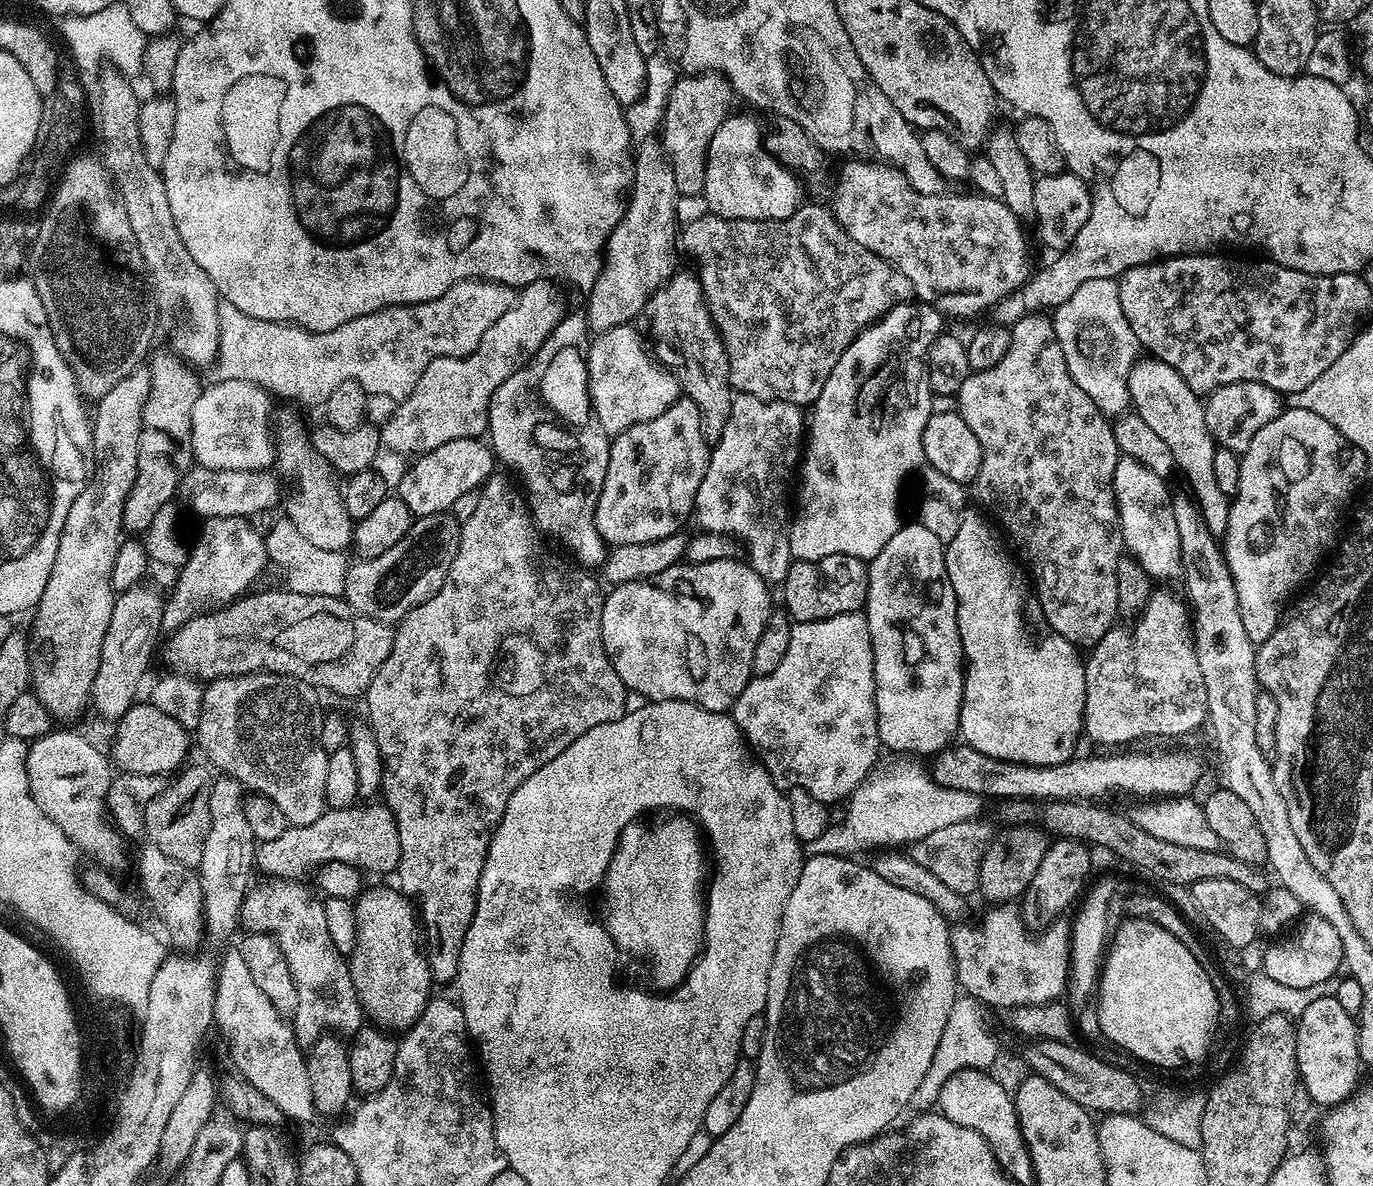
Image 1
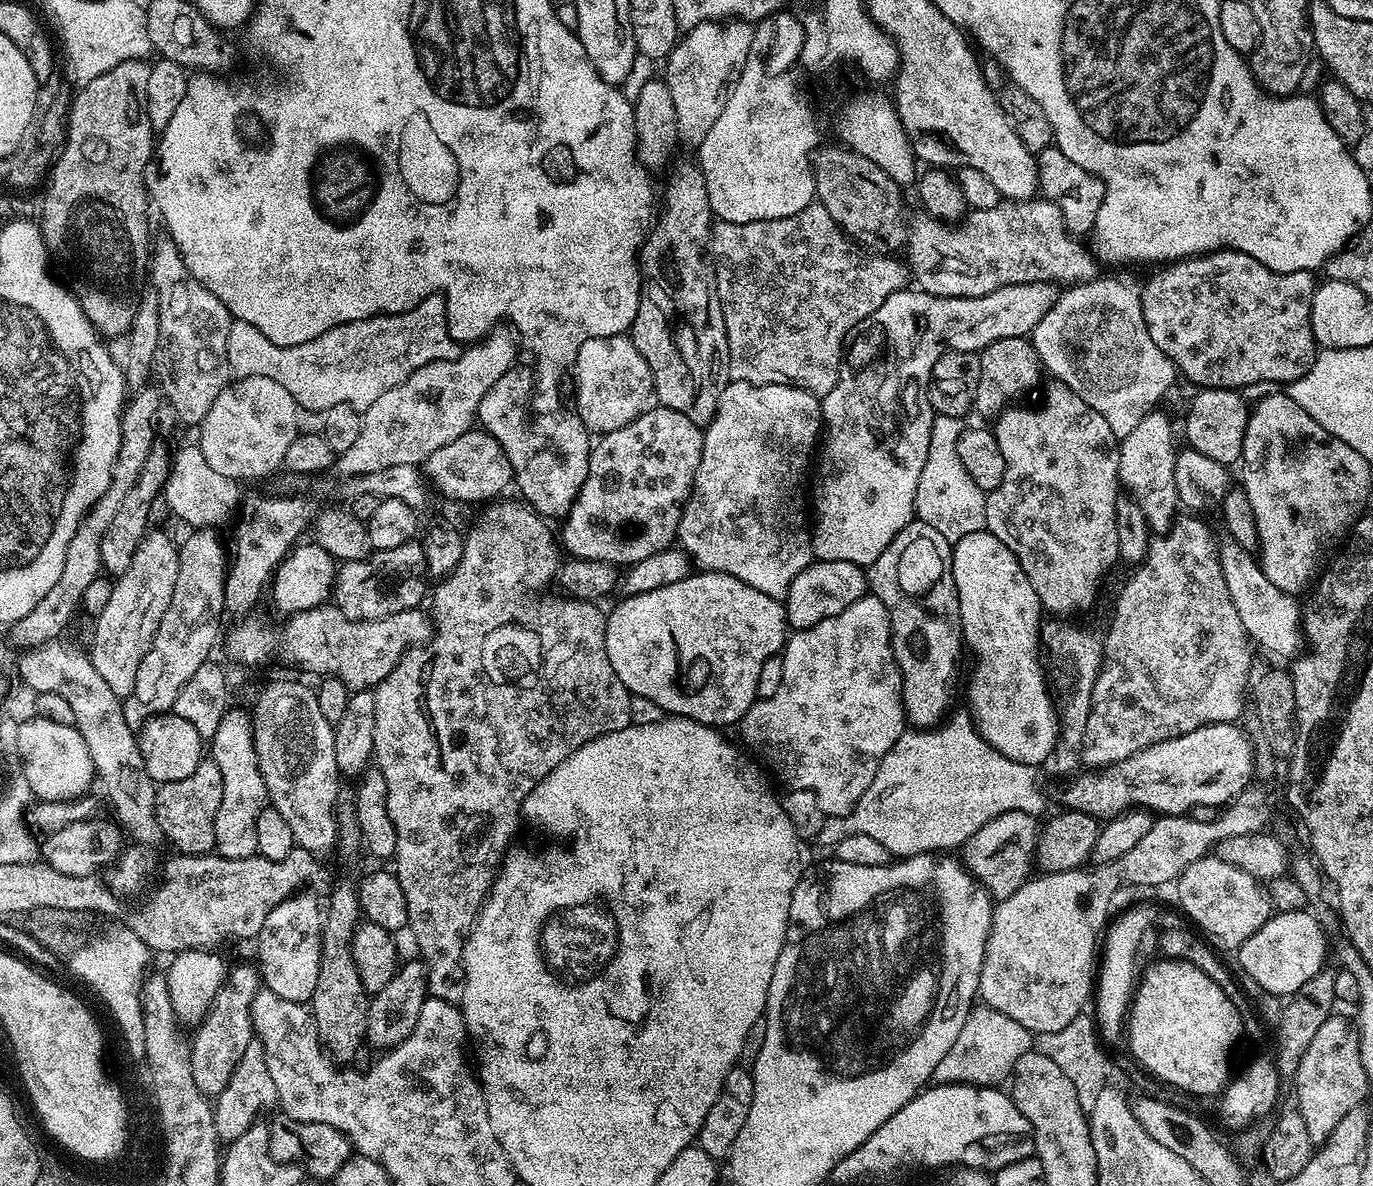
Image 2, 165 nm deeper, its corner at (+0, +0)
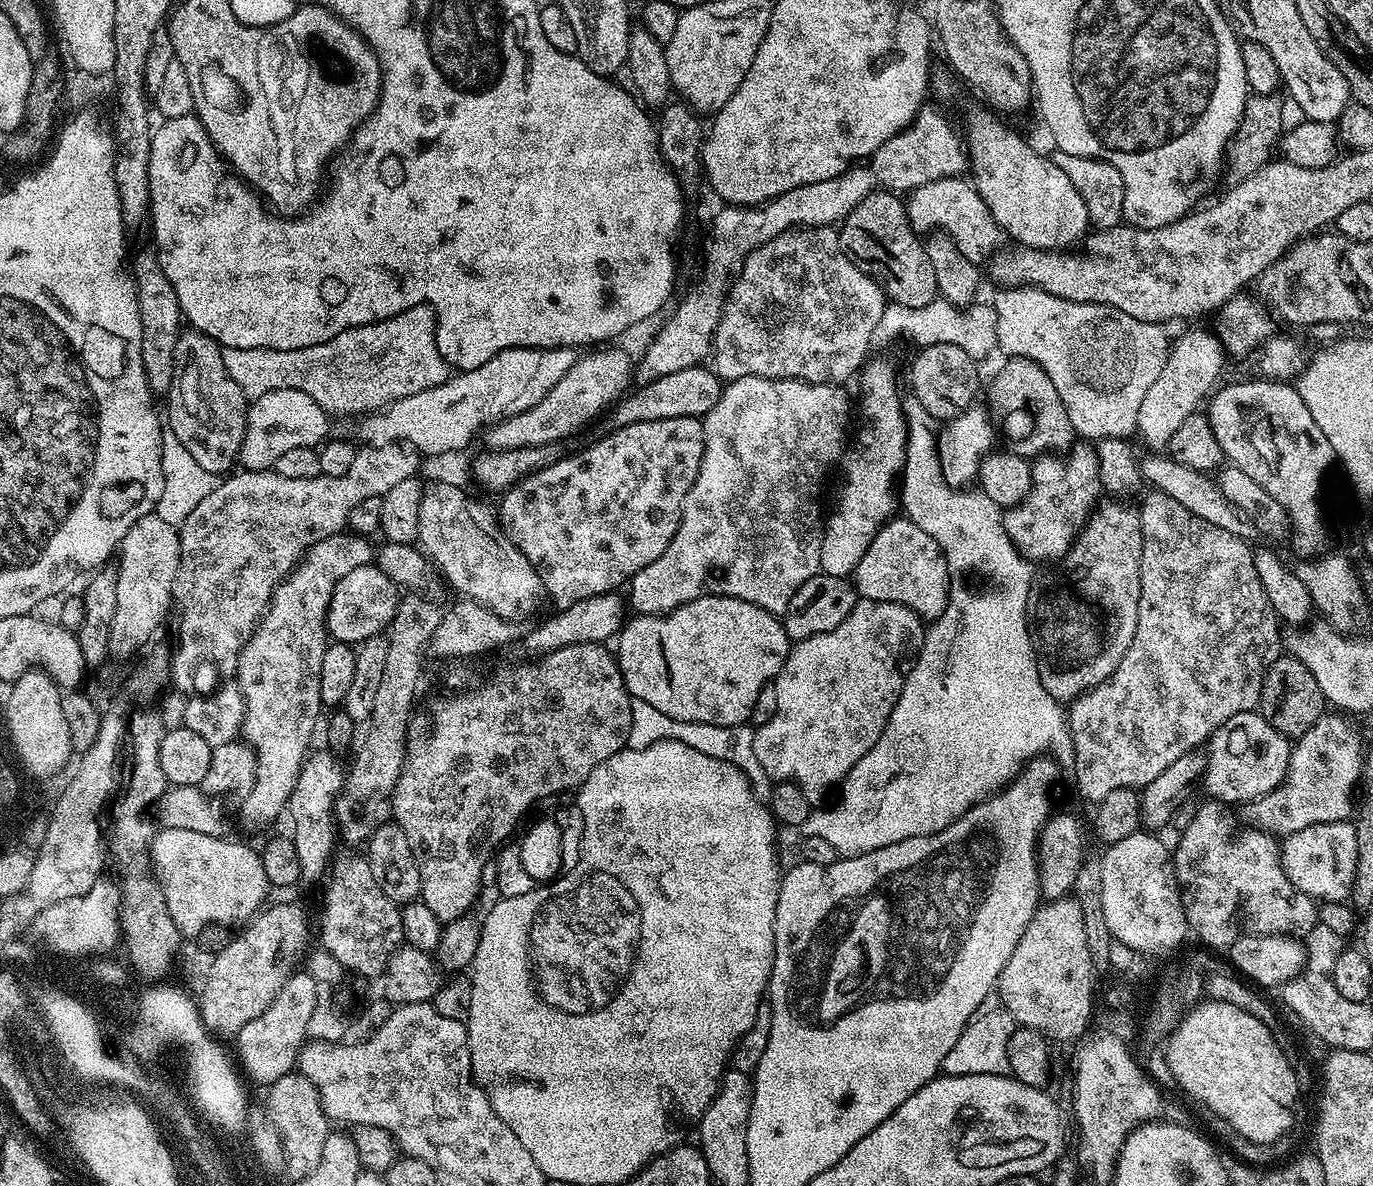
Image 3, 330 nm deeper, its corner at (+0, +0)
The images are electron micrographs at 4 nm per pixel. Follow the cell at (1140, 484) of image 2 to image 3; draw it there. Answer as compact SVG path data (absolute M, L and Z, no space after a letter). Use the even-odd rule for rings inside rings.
M1192 328L1189 332L1184 332L1180 337L1175 337L1174 343L1171 345L1168 353L1168 361L1166 366L1162 366L1162 374L1158 374L1158 378L1150 386L1150 390L1146 390L1146 398L1142 398L1142 407L1138 409L1138 422L1136 429L1139 436L1141 435L1147 447L1152 450L1167 449L1170 438L1174 438L1174 433L1178 430L1178 426L1182 426L1182 422L1186 422L1186 418L1197 415L1196 408L1205 403L1209 399L1210 393L1217 387L1216 379L1220 376L1220 371L1224 368L1224 360L1226 361L1226 353L1220 345L1220 340L1216 337L1215 331L1204 328Z

